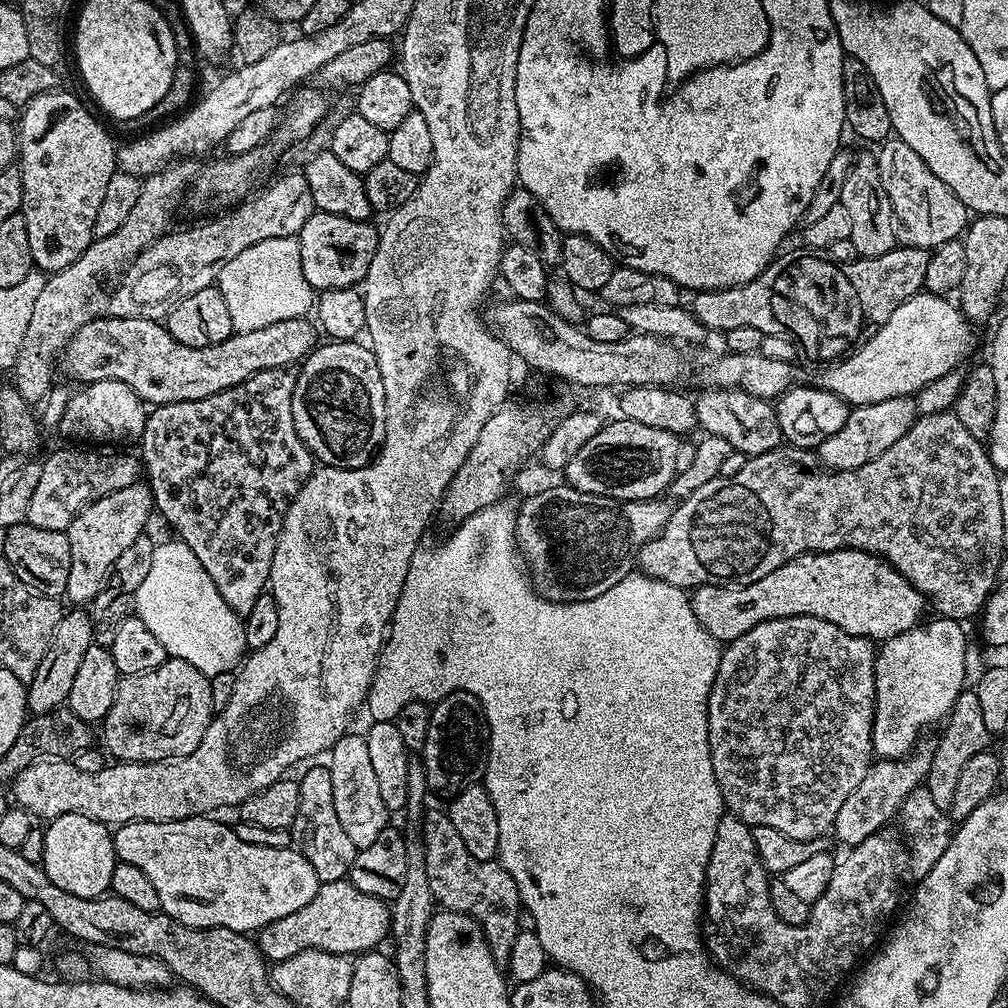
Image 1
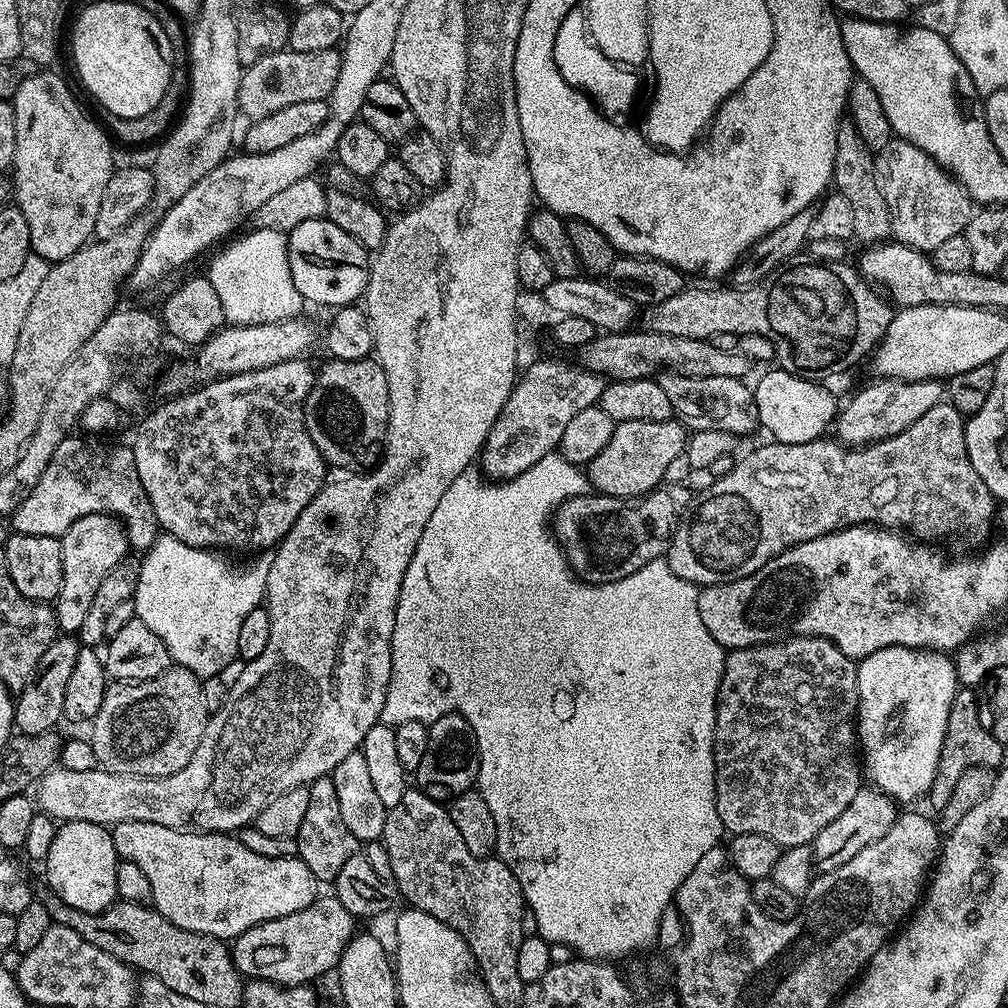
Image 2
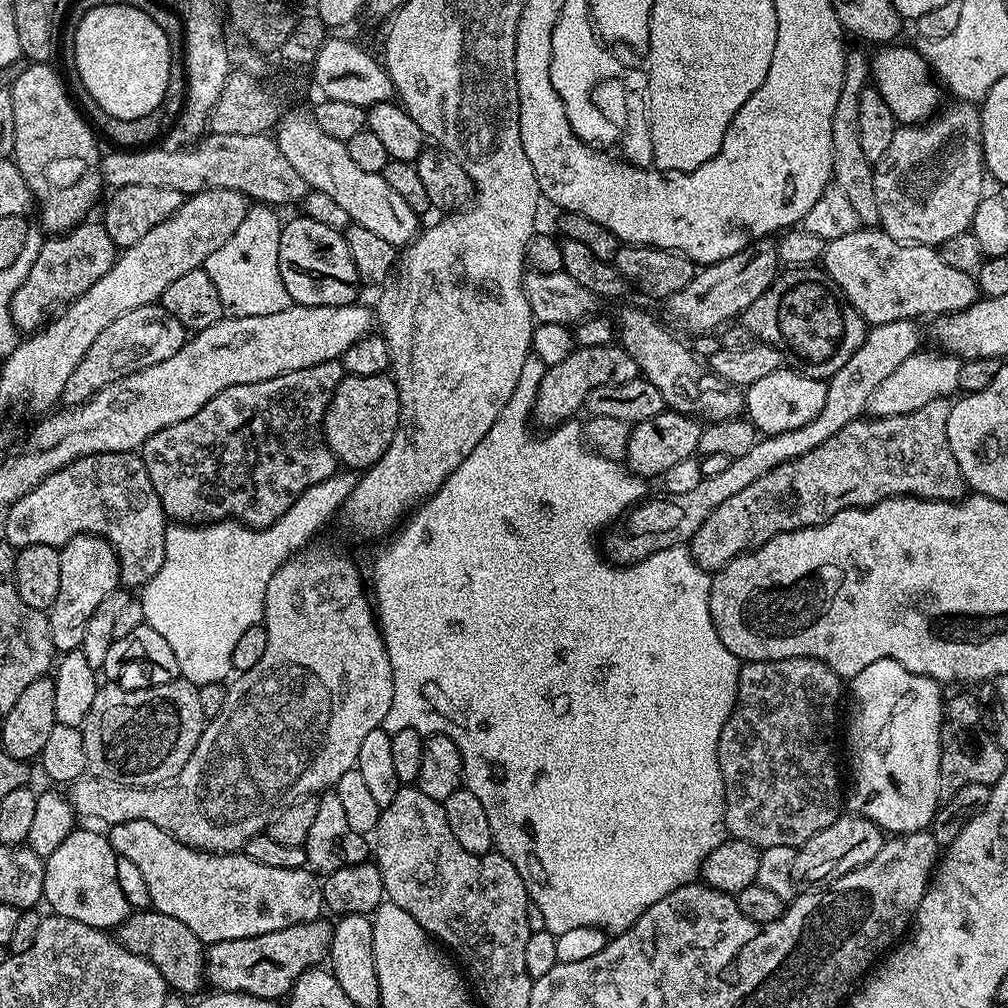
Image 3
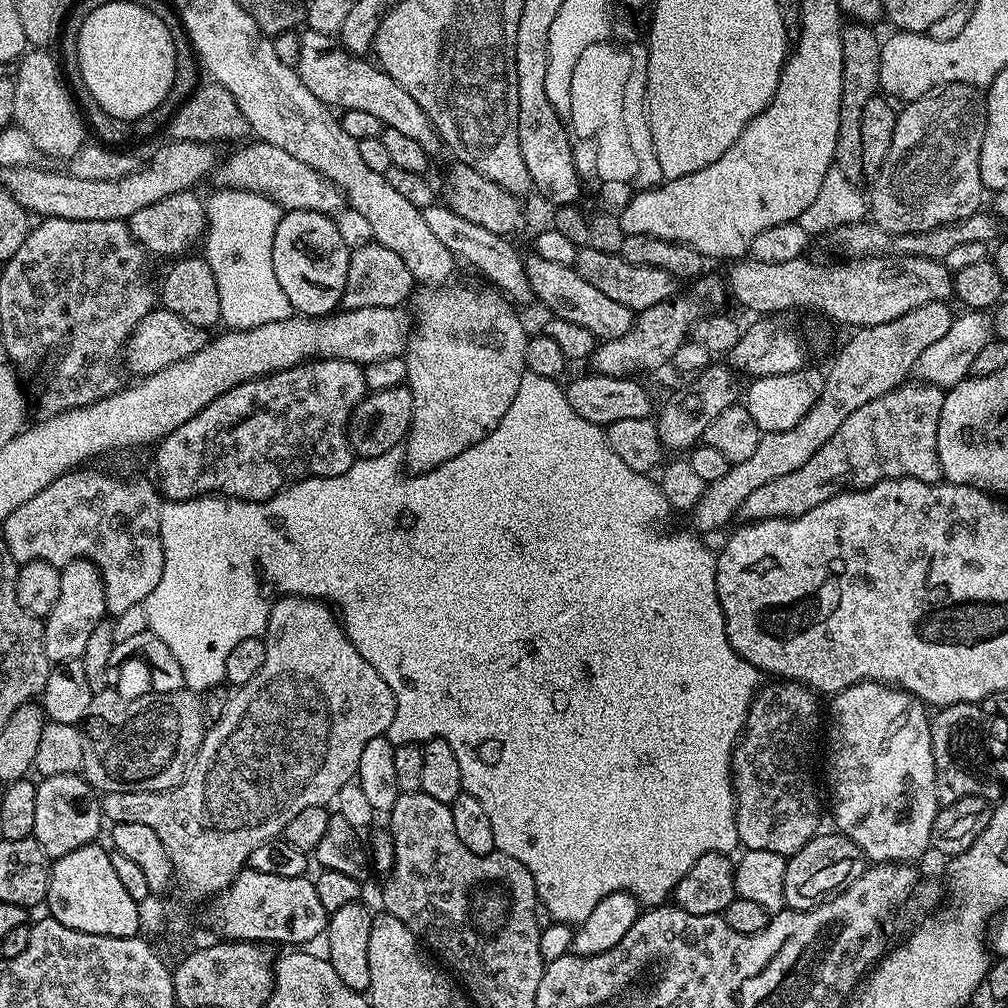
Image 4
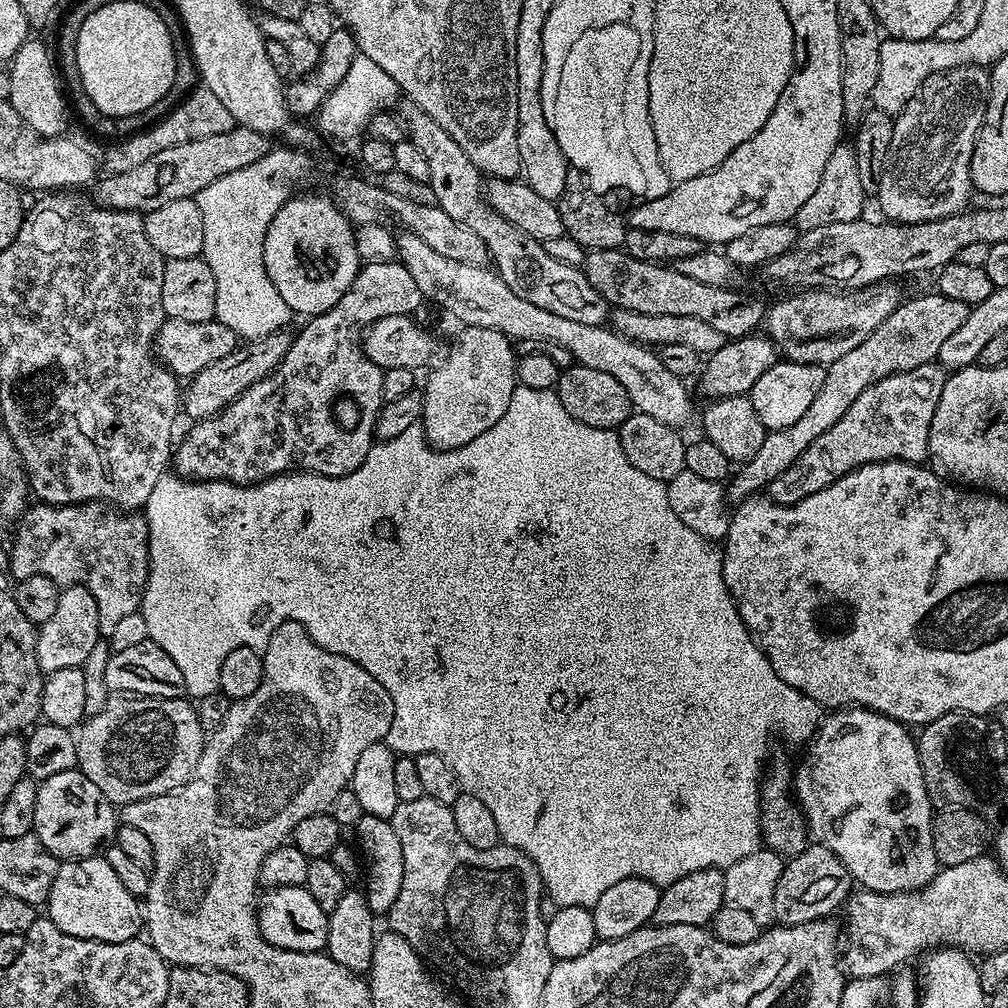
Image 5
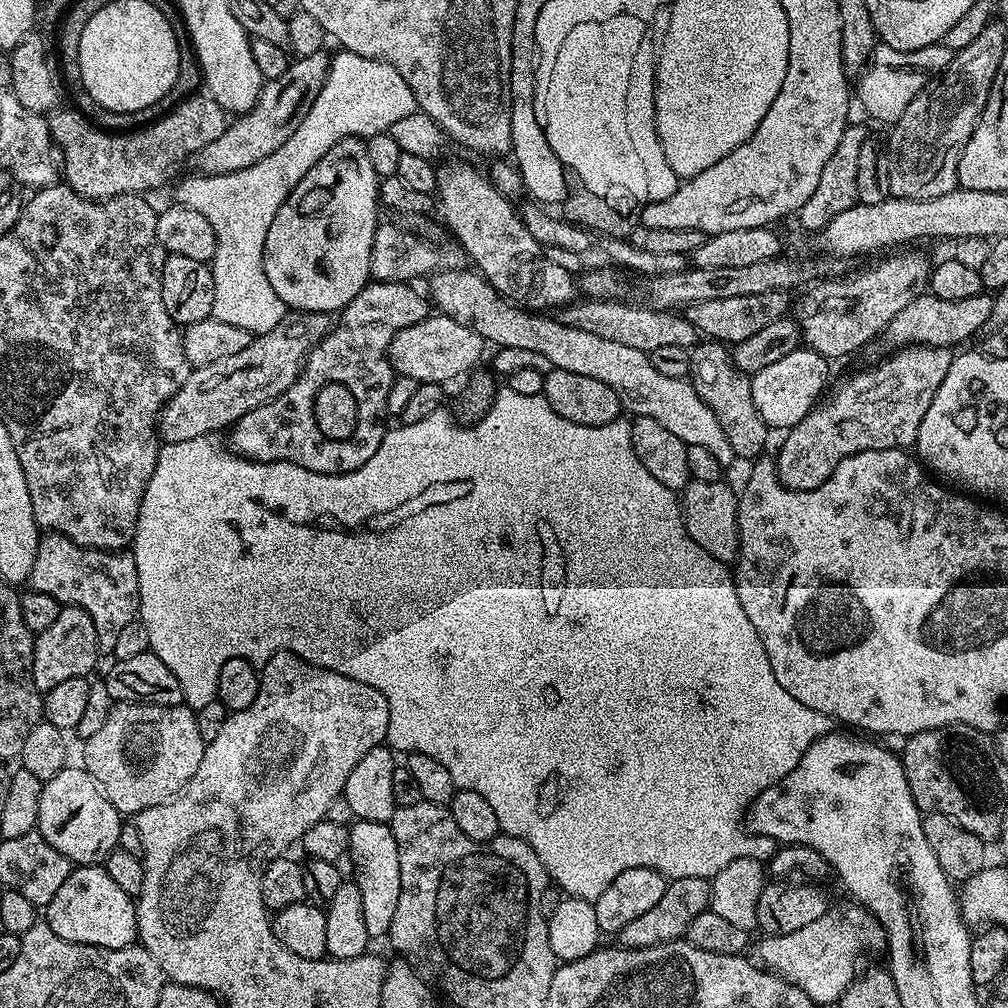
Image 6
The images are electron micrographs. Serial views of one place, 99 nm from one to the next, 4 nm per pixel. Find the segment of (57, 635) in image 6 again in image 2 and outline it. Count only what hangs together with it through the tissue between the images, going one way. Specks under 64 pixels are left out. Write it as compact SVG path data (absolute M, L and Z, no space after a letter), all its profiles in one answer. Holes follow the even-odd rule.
M86 514L86 518L78 518L70 530L59 537L62 546L62 590L56 595L56 627L61 633L79 633L82 622L94 611L98 586L114 570L114 566L125 563L129 555L128 530L114 516L102 514Z

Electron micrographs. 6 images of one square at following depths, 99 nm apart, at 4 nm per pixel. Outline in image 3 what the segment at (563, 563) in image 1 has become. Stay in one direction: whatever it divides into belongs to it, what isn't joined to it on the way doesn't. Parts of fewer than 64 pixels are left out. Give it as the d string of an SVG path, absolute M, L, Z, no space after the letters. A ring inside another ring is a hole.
M895 320L869 327L868 337L862 342L862 346L858 346L858 350L854 350L852 357L846 361L846 366L842 366L838 374L828 377L826 403L806 426L757 439L756 445L747 454L734 458L723 473L719 473L717 477L704 478L690 492L684 503L676 498L648 498L635 505L623 519L607 529L608 537L602 543L603 555L617 566L627 566L637 564L655 552L691 541L702 522L731 495L746 490L750 482L763 476L769 468L786 460L795 460L796 457L822 446L822 442L834 438L834 434L838 434L842 426L861 419L868 411L870 394L874 394L874 390L882 386L883 380L890 378L890 374L894 374L894 370L898 370L898 366L902 366L902 362L906 362L906 358L910 358L910 354L921 347L920 326L915 320Z

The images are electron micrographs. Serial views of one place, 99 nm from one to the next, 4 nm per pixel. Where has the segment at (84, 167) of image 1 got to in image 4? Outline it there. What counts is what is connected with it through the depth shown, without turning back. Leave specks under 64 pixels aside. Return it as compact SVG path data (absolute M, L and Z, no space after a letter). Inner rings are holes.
M28 50L20 57L15 74L12 119L15 127L27 134L41 157L53 156L68 162L86 143L86 121L72 99L57 57L50 53L48 50Z

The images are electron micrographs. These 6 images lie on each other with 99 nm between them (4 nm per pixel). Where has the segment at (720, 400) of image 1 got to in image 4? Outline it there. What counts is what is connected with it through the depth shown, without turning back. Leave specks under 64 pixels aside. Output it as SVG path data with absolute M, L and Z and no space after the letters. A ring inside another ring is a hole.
M528 254L524 256L524 269L528 275L528 285L532 287L533 297L550 308L555 317L586 328L599 341L620 338L632 329L635 313L622 303L600 293L595 286L590 286L586 278L576 273L575 267L558 266L554 262L546 262L546 258Z

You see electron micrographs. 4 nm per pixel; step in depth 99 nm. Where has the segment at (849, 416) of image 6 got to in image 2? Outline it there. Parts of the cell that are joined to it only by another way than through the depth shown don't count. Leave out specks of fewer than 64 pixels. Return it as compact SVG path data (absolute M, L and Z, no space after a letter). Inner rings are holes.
M942 402L938 406L934 406L934 410L926 410L926 414L922 414L922 418L918 418L918 422L914 422L914 426L906 426L906 430L902 430L902 434L894 434L885 440L856 446L851 450L841 444L839 439L831 438L832 440L828 440L829 438L821 438L814 442L802 442L801 444L767 442L768 444L762 445L761 448L756 448L753 452L746 453L744 457L741 455L736 461L734 470L730 470L730 474L725 476L715 477L711 481L713 484L697 498L696 505L689 512L687 509L683 513L680 523L676 526L676 533L672 535L672 544L668 547L666 553L670 570L674 574L678 574L678 578L682 578L694 586L729 584L762 570L762 566L772 563L777 556L782 555L788 548L793 548L802 542L810 542L814 538L837 532L853 524L907 530L920 542L940 542L936 540L942 539L943 536L986 535L988 527L992 524L992 518L994 522L994 517L997 515L998 504L990 494L990 490L986 490L986 482L982 482L982 478L978 478L978 470L974 470L974 465L970 463L970 454L966 454L964 422L965 417L953 404Z

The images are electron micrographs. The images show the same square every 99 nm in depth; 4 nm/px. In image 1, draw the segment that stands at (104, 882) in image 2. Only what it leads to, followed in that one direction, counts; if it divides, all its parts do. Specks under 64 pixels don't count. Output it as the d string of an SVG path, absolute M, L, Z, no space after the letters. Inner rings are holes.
M62 814L47 821L44 828L42 867L50 878L50 882L54 882L54 886L66 890L66 894L78 894L78 898L98 898L102 895L102 890L111 889L114 866L118 863L112 837L113 833L110 831L109 825L98 822L94 818L86 818L86 814Z

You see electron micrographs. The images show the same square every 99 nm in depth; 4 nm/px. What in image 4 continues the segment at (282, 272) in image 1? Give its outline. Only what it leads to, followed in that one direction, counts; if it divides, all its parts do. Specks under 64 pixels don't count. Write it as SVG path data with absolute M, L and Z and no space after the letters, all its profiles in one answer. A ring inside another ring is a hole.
M220 188L212 197L207 197L204 214L206 235L202 255L210 270L214 270L214 282L218 282L223 327L250 330L254 326L266 326L266 322L290 319L294 314L292 303L282 286L278 286L272 269L274 230L278 230L282 209L262 194Z

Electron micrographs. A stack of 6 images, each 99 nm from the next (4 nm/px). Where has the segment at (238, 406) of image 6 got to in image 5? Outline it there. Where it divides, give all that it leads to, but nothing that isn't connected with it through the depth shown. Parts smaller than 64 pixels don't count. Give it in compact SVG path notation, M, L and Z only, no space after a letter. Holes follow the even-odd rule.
M281 330L274 334L266 334L266 338L254 340L237 347L226 358L206 366L197 376L191 377L189 386L182 396L183 415L189 416L189 421L205 420L211 416L219 416L227 404L234 402L250 386L262 378L266 378L276 367L284 361L286 350L290 350L293 333Z

